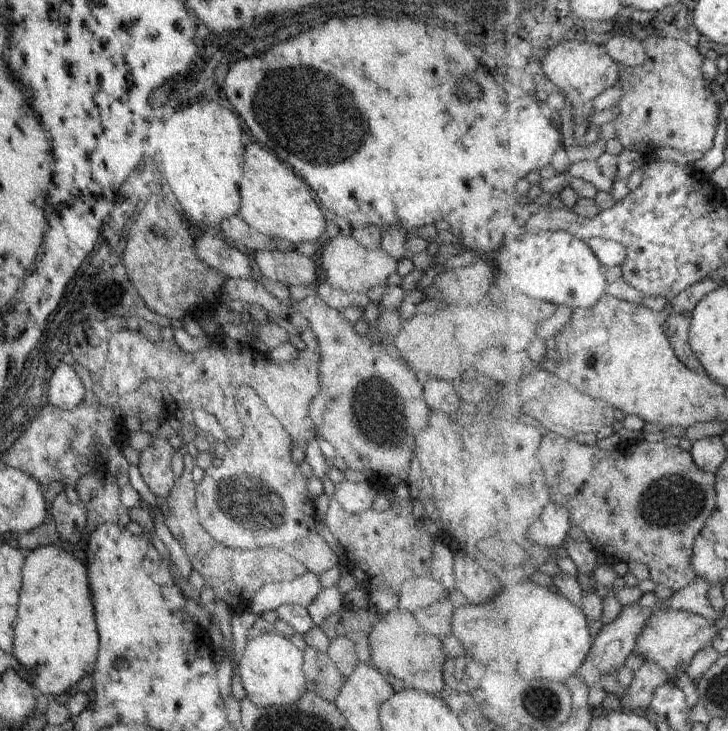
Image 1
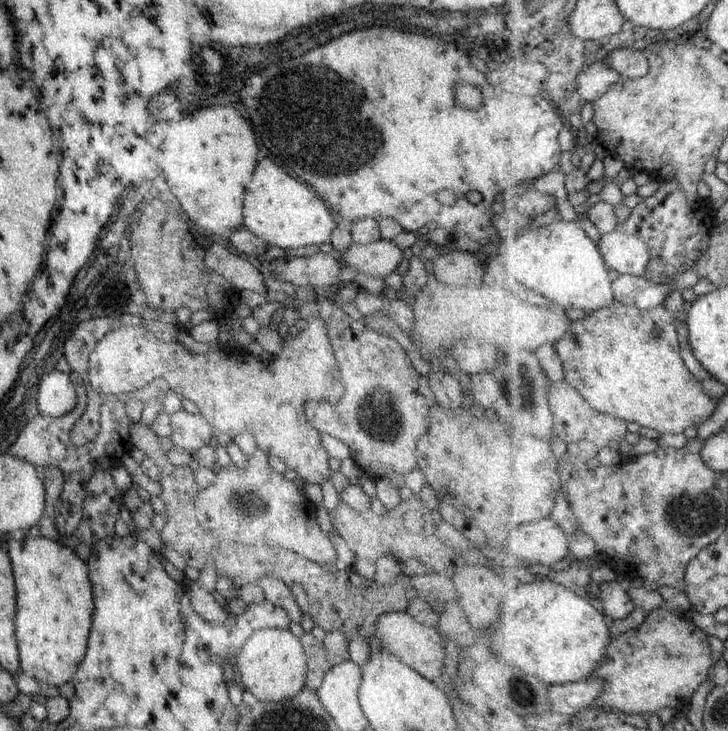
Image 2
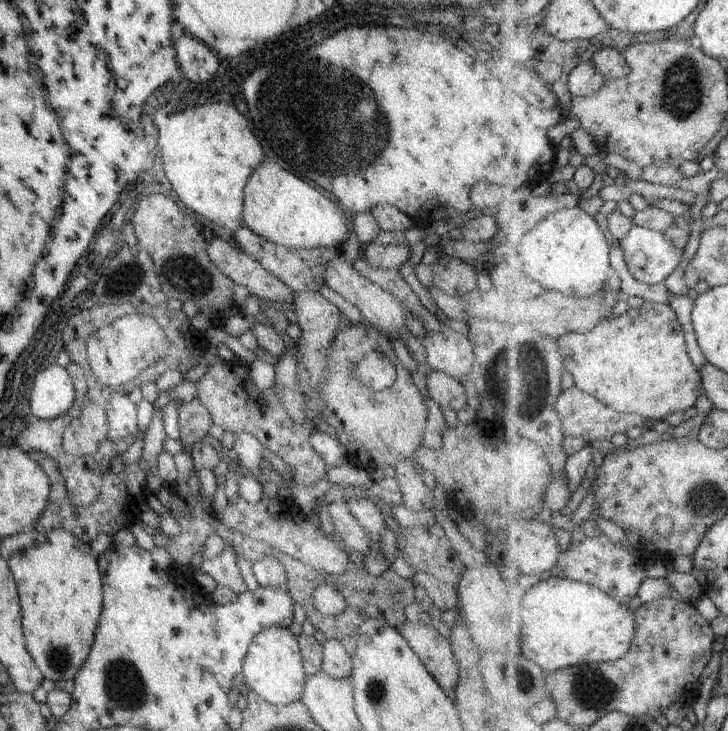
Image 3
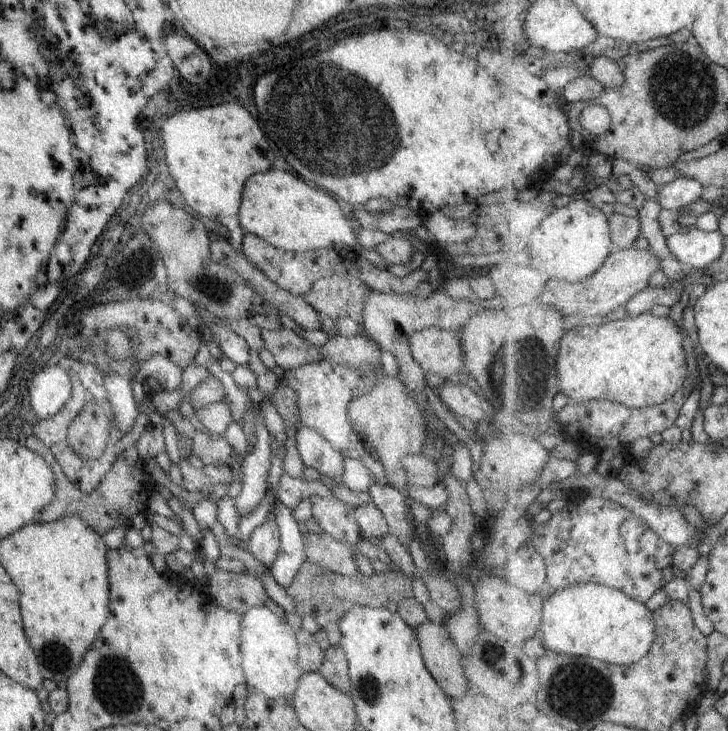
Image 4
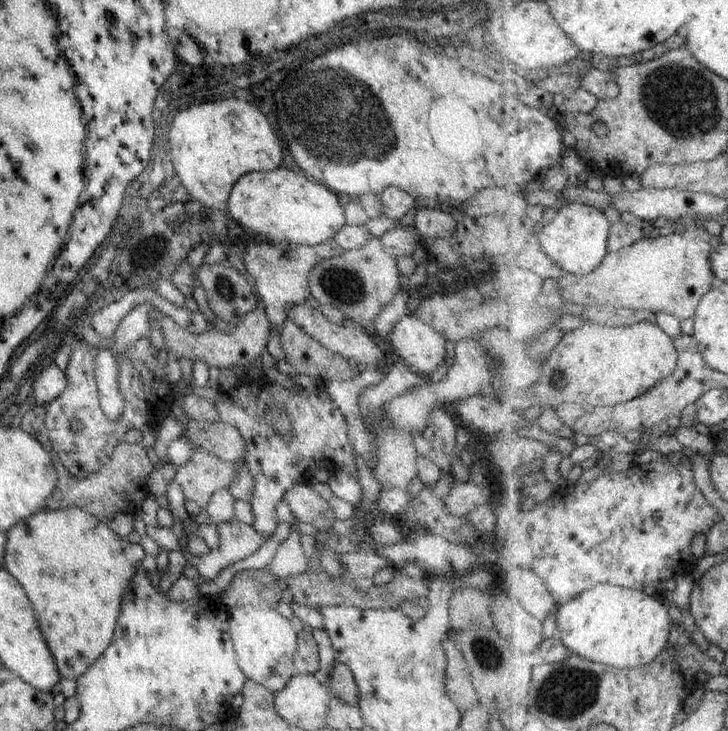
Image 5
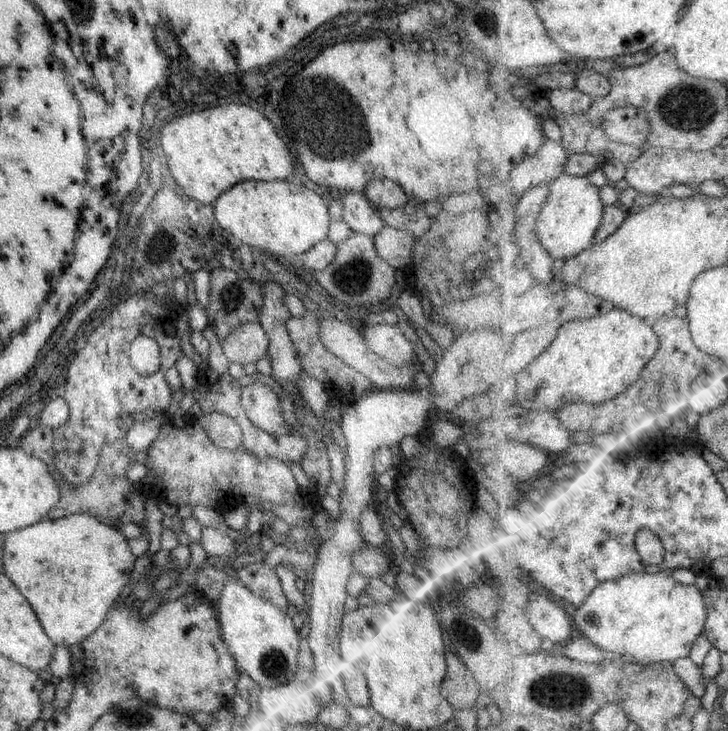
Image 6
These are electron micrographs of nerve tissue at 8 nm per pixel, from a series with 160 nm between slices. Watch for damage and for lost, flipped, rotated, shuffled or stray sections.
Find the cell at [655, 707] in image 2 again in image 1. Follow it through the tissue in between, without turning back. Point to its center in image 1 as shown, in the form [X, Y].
[672, 639]

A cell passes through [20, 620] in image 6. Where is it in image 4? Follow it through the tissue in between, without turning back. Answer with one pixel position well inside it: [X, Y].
[2, 633]

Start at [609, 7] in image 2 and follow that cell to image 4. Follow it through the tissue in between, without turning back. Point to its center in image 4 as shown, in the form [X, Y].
[556, 21]

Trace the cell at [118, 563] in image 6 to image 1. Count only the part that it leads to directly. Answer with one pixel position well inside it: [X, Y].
[55, 634]

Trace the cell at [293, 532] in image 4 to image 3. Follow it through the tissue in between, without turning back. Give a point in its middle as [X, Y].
[164, 656]

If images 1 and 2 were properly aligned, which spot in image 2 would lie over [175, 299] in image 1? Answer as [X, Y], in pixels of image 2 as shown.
[176, 306]

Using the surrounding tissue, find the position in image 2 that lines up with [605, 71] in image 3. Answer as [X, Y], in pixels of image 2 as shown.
[617, 77]

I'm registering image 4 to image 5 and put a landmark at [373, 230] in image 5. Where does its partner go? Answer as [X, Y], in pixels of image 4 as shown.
[373, 234]

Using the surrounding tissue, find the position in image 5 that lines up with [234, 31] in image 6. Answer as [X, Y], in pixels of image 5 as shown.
[248, 27]

